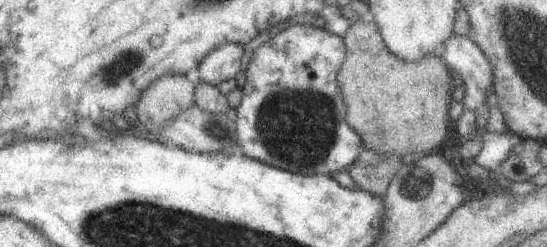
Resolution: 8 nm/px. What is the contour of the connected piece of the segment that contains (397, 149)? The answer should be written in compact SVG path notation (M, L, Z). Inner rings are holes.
M369 18L351 22L342 43L345 54L336 79L346 103L344 119L360 138L363 149L404 159L414 153L426 155L430 149L439 151L454 138L448 120L451 76L437 55L422 55L416 61L396 57L386 49Z

